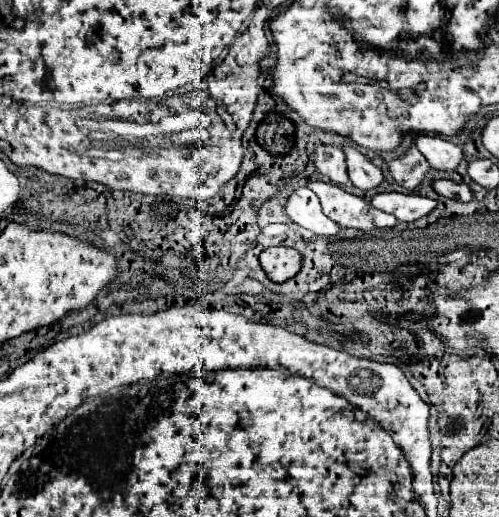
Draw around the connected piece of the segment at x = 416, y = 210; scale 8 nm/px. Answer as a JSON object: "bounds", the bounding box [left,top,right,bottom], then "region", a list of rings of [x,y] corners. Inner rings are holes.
{"bounds":[371,192,437,222],"region":[[[379,192],[373,196],[371,204],[383,212],[397,216],[399,222],[415,222],[437,208],[437,200],[401,192]]]}

